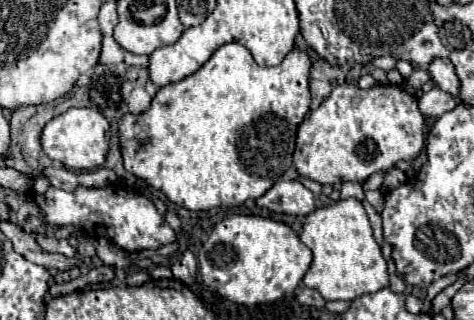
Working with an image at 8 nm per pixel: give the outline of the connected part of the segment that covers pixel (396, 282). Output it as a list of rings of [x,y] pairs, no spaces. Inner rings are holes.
[[[392,258],[387,262],[388,270],[390,270],[390,286],[389,288],[396,293],[403,293],[406,284],[401,276],[396,273],[395,263],[392,262]]]

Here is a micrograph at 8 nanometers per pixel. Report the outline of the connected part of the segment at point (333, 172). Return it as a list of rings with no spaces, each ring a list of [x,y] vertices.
[[[338,84],[332,94],[308,114],[308,118],[298,128],[296,150],[294,150],[294,166],[300,176],[310,178],[318,184],[340,184],[340,182],[356,182],[362,184],[374,172],[390,172],[396,168],[400,160],[414,160],[426,142],[426,124],[424,116],[418,108],[416,98],[396,86],[396,84],[376,84],[368,90],[362,90],[356,84]]]

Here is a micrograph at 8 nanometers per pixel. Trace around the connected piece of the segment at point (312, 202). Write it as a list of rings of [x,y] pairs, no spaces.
[[[298,180],[276,182],[256,202],[258,206],[264,206],[268,210],[294,216],[308,216],[310,212],[314,212],[314,208],[318,208],[318,196],[302,186]]]

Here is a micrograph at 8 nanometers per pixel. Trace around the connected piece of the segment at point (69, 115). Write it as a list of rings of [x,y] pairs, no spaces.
[[[70,108],[44,126],[42,146],[52,160],[62,162],[66,168],[88,172],[96,170],[106,162],[106,154],[110,148],[110,122],[98,110]]]

